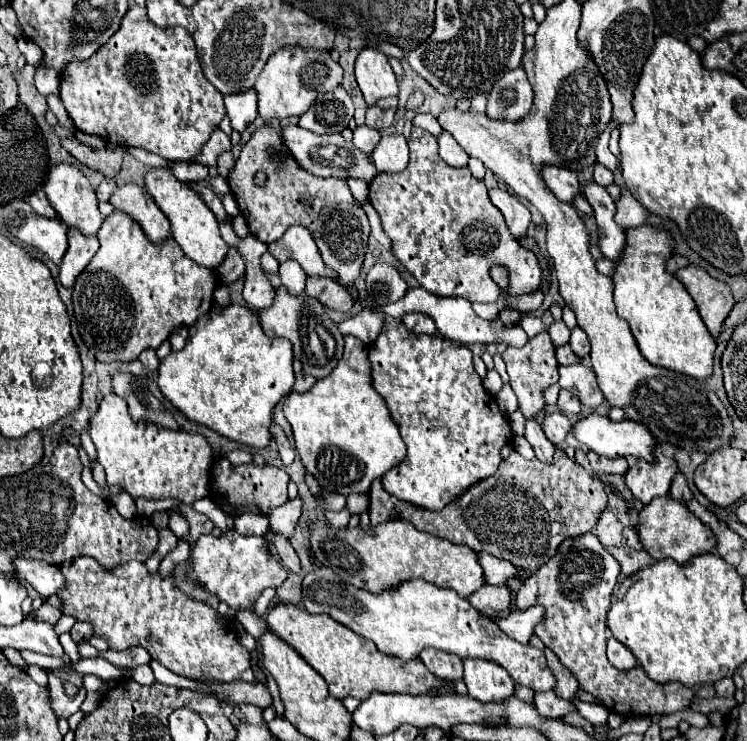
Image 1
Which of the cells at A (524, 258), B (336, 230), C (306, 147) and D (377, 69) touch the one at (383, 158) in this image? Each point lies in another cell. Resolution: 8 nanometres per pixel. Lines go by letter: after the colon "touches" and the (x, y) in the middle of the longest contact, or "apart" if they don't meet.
A: touches (406, 165)
B: apart
C: touches (374, 165)
D: apart

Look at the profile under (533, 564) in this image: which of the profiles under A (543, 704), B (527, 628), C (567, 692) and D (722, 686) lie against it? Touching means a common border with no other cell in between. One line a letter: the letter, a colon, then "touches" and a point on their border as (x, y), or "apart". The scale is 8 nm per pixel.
A: apart
B: apart
C: apart
D: apart

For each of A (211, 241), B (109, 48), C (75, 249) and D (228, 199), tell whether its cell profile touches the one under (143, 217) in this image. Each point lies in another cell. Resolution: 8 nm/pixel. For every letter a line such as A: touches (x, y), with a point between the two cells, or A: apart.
A: touches (160, 210)
B: apart
C: apart
D: apart

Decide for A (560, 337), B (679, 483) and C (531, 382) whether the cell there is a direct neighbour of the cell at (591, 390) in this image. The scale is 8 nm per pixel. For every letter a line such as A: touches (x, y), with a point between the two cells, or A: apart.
A: apart
B: apart
C: touches (558, 374)

